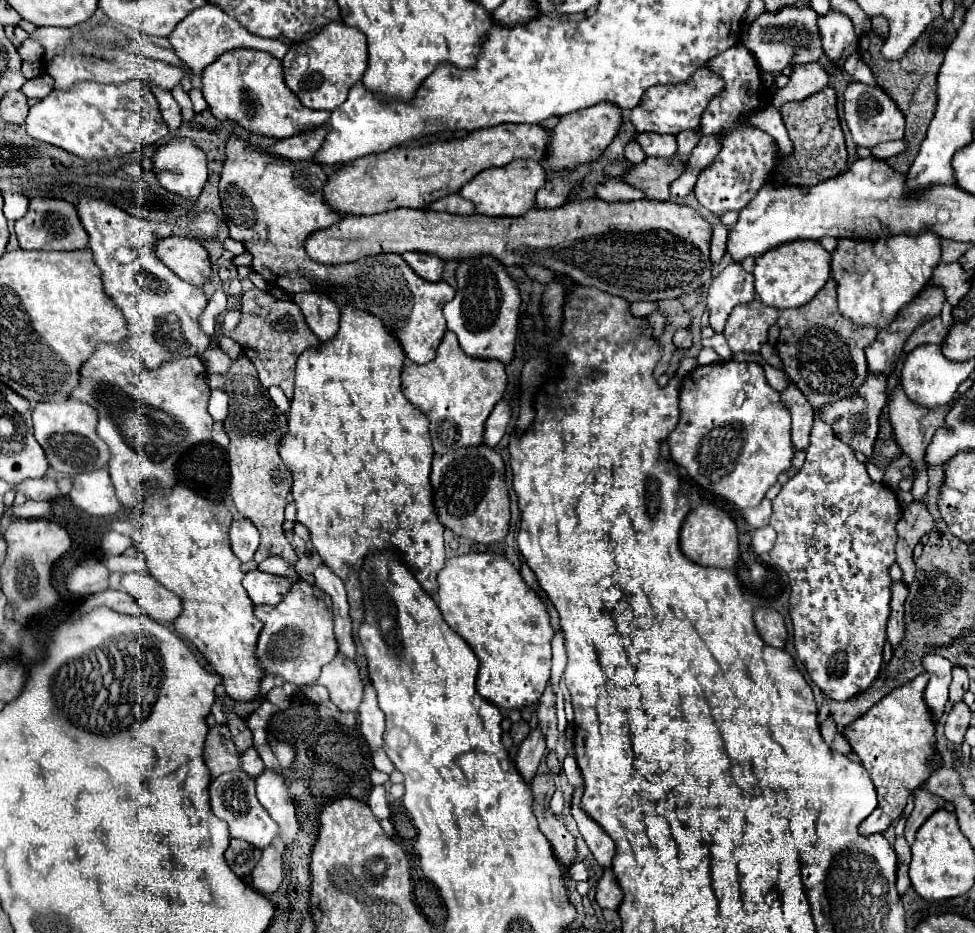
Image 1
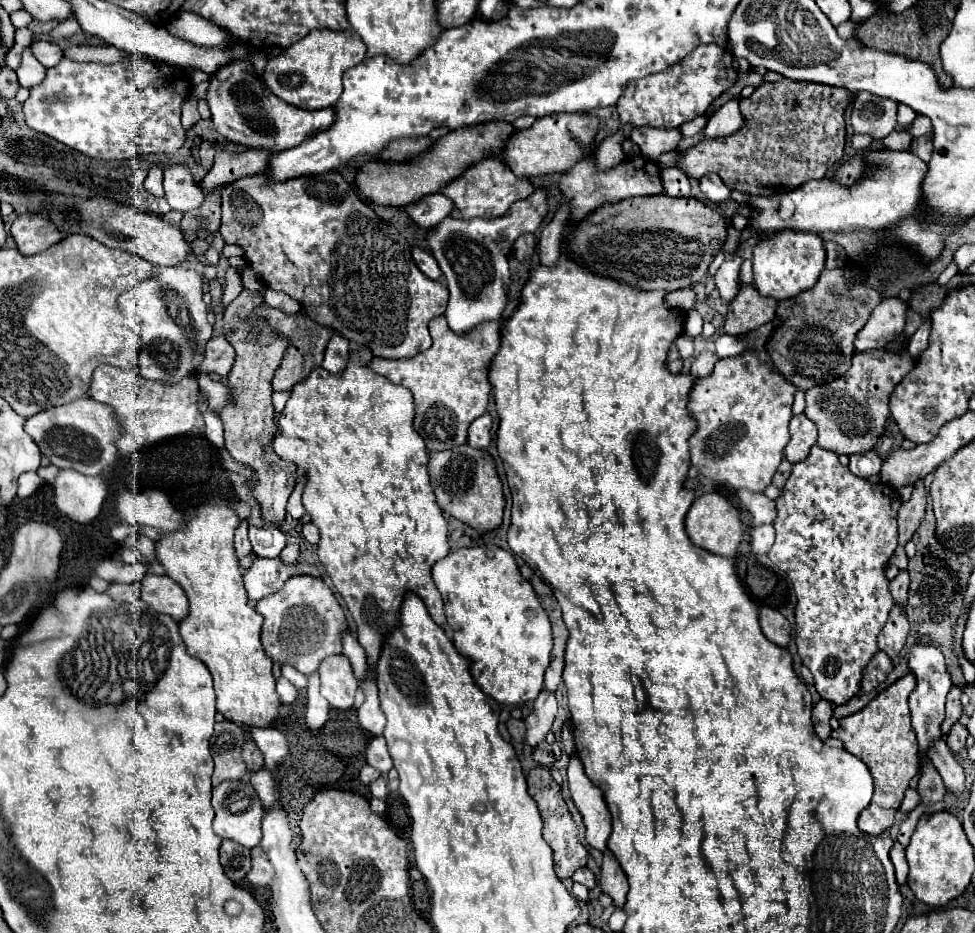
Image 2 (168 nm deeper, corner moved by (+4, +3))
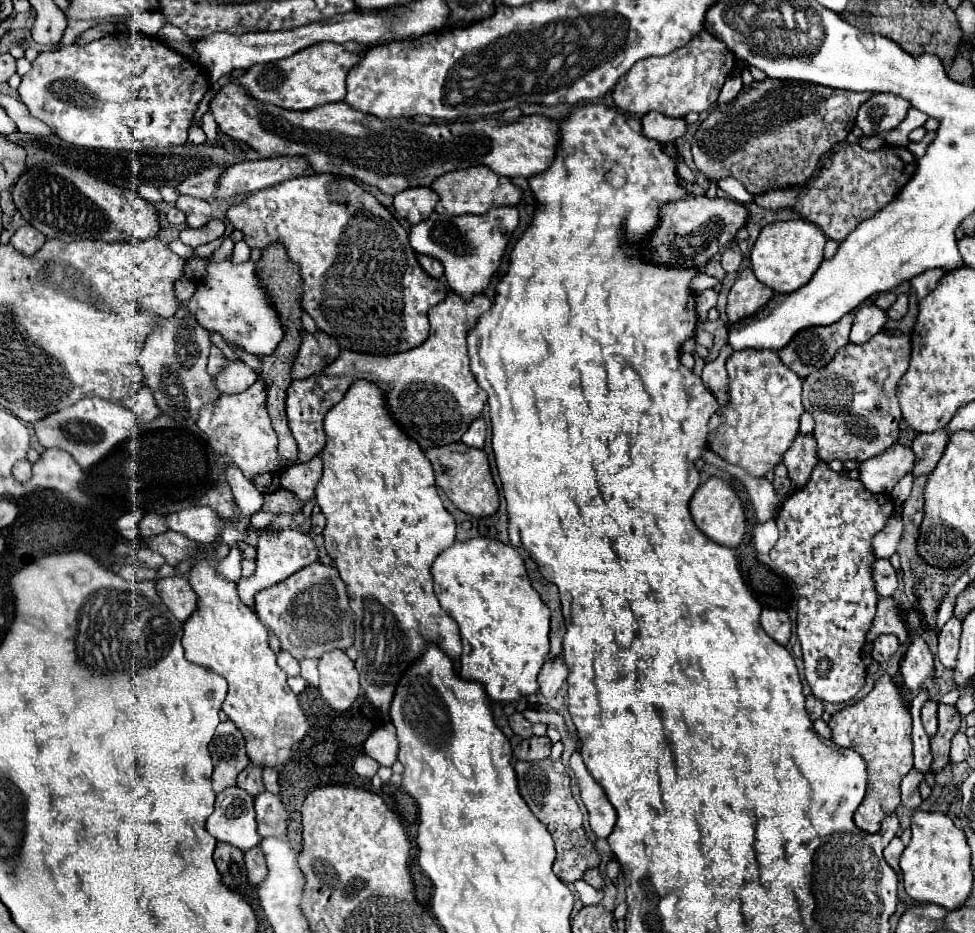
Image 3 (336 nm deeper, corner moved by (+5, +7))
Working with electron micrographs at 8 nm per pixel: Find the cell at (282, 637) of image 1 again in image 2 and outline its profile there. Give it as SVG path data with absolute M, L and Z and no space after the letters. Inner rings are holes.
M296 575L296 577L288 579L288 583L280 589L280 593L272 593L272 595L260 599L258 605L256 605L256 611L264 617L262 645L264 645L264 651L268 653L268 657L274 659L274 663L292 665L300 673L310 675L312 671L318 669L322 659L326 659L328 655L342 653L342 635L348 629L348 621L344 617L344 611L342 611L338 599L334 597L332 589L320 577Z

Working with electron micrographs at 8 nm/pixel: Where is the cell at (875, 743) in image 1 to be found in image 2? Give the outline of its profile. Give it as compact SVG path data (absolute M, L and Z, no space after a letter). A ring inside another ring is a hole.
M912 673L900 677L884 691L880 691L862 711L840 719L840 727L832 733L836 739L844 743L844 749L862 759L874 779L874 797L870 805L860 813L858 827L864 833L878 835L886 831L894 823L894 815L900 809L904 791L908 789L910 779L918 773L918 743L910 725L910 709L908 695L916 687L916 679Z

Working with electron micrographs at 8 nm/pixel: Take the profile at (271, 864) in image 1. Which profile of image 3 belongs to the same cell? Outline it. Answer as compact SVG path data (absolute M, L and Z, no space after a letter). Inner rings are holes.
M253 847L251 851L245 853L245 867L247 867L247 877L251 885L259 885L265 879L267 865L265 865L265 855L261 847Z

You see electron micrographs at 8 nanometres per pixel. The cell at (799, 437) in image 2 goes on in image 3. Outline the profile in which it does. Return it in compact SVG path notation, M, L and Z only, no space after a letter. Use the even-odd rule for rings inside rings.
M799 433L783 455L783 463L789 469L789 479L791 479L793 489L799 489L807 483L817 461L819 461L817 459L817 443L815 443L813 435Z

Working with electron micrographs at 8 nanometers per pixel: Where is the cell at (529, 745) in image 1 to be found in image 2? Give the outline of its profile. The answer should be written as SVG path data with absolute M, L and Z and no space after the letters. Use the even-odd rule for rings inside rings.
M542 689L540 695L534 701L534 709L532 713L524 719L526 721L526 743L530 747L536 747L540 741L544 741L544 737L548 735L548 731L552 729L552 721L558 713L558 701L556 701L556 693Z

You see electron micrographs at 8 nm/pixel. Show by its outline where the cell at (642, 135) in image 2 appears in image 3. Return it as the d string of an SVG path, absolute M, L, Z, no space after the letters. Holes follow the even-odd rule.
M647 113L641 117L641 131L647 139L659 143L673 143L685 133L685 119L673 119L659 113Z

